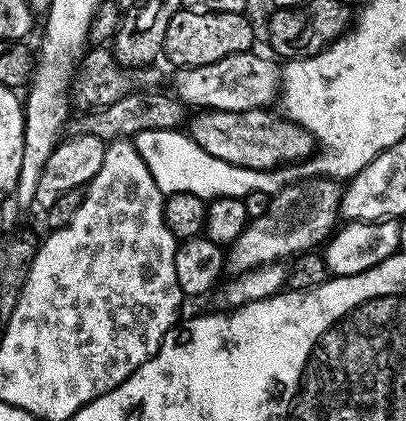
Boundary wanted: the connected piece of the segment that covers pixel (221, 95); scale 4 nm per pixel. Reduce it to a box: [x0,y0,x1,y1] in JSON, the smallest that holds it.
[172,53,281,112]

